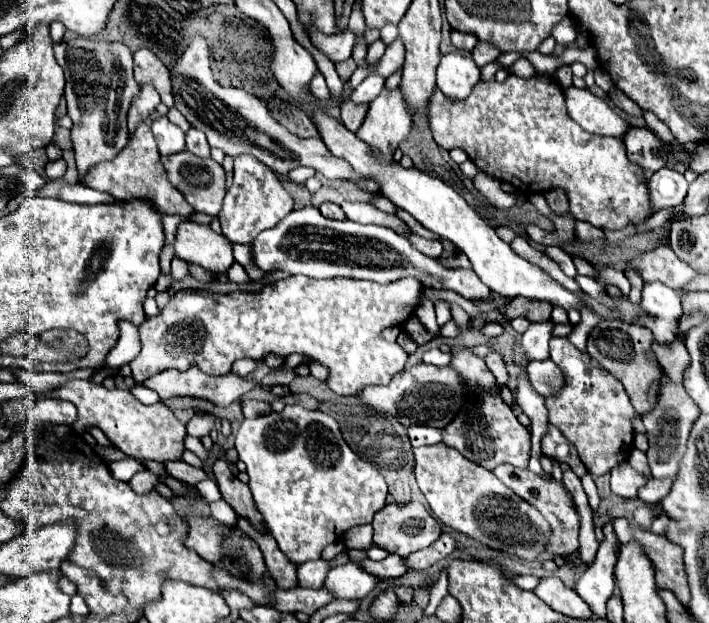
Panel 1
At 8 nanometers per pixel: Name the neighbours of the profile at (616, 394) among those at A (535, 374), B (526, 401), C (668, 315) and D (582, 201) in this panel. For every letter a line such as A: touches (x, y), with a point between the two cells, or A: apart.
A: touches (562, 377)
B: touches (546, 409)
C: apart
D: apart

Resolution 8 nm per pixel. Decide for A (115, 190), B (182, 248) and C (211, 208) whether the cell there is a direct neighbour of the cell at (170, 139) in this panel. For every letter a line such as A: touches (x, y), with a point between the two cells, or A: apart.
A: touches (155, 139)
B: apart
C: touches (173, 153)

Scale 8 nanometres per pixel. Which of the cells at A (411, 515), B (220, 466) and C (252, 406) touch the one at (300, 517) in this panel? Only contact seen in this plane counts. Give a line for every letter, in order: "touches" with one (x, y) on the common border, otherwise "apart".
A: touches (379, 511)
B: touches (256, 506)
C: touches (257, 416)

